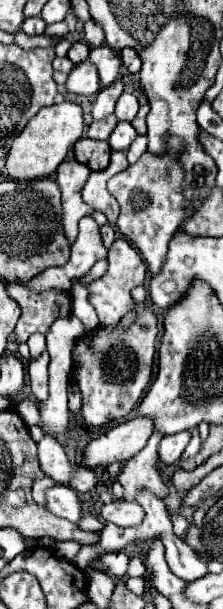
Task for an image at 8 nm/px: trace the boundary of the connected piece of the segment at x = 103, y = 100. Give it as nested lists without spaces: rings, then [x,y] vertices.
[[[121,80],[113,82],[113,84],[107,86],[107,88],[101,88],[101,90],[95,94],[95,100],[93,100],[93,112],[91,112],[93,118],[95,118],[95,120],[101,120],[101,118],[105,118],[107,114],[111,114],[113,108],[115,108],[117,98],[121,96],[121,92],[123,92]]]

